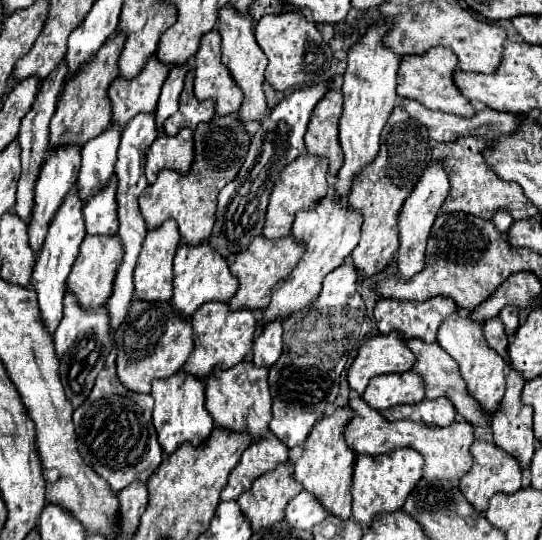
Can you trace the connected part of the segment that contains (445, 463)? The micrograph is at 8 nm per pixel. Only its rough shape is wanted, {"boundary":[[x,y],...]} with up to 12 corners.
{"boundary":[[350,400],[346,442],[358,454],[414,448],[426,480],[472,468],[470,422],[388,422]]}

